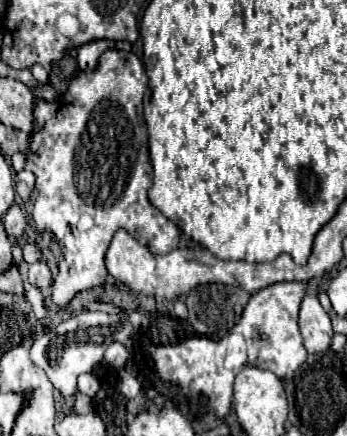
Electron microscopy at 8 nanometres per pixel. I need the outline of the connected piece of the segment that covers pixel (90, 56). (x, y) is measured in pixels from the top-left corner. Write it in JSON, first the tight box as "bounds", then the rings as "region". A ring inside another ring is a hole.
{"bounds":[77,41,115,71],"region":[[[89,41],[89,45],[79,45],[77,47],[77,63],[83,71],[91,71],[97,67],[97,61],[99,61],[99,55],[105,51],[105,49],[111,49],[115,47],[113,41]]]}

